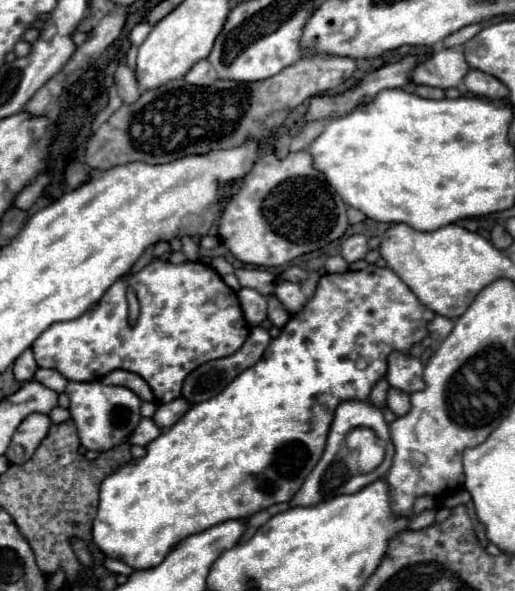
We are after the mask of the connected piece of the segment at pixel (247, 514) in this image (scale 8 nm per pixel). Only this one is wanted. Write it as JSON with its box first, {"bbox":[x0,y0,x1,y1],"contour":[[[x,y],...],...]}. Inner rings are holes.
{"bbox":[93,264,433,570],"contour":[[[369,264],[369,268],[359,270],[359,272],[325,274],[319,280],[319,286],[317,286],[313,298],[305,304],[305,308],[299,314],[293,314],[289,318],[289,322],[283,326],[283,332],[275,340],[271,340],[271,344],[267,346],[263,358],[255,366],[247,368],[235,380],[231,380],[231,384],[227,384],[227,388],[223,392],[219,392],[219,396],[213,396],[211,400],[205,400],[203,404],[191,406],[175,426],[167,428],[165,432],[161,432],[155,440],[151,440],[145,446],[147,452],[145,452],[143,458],[137,458],[137,460],[131,460],[129,464],[123,464],[119,470],[115,470],[113,474],[109,474],[103,480],[101,492],[99,492],[97,516],[93,520],[93,542],[95,542],[95,546],[107,556],[121,558],[123,562],[127,562],[135,570],[147,570],[147,568],[153,568],[153,566],[161,564],[163,556],[167,556],[167,552],[179,540],[183,540],[191,534],[199,534],[199,532],[203,532],[211,526],[227,522],[227,520],[245,520],[245,518],[249,520],[259,510],[265,510],[273,504],[289,502],[291,496],[301,488],[303,480],[309,476],[311,468],[319,462],[319,458],[323,454],[335,408],[343,400],[349,400],[349,398],[369,398],[369,392],[375,386],[375,380],[379,380],[379,376],[385,376],[385,372],[387,372],[387,356],[393,350],[399,350],[399,352],[407,354],[409,348],[415,342],[421,342],[427,336],[427,322],[431,318],[433,318],[433,312],[427,306],[423,306],[417,300],[417,296],[403,284],[403,280],[389,268],[377,268],[375,264]]]}

